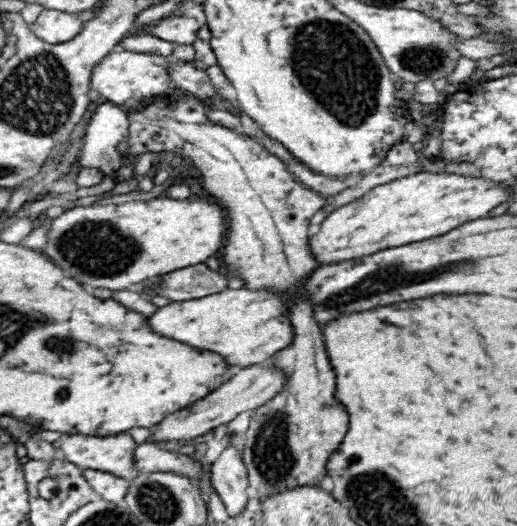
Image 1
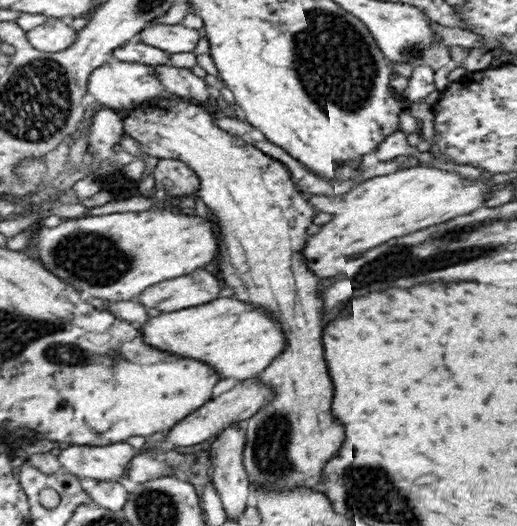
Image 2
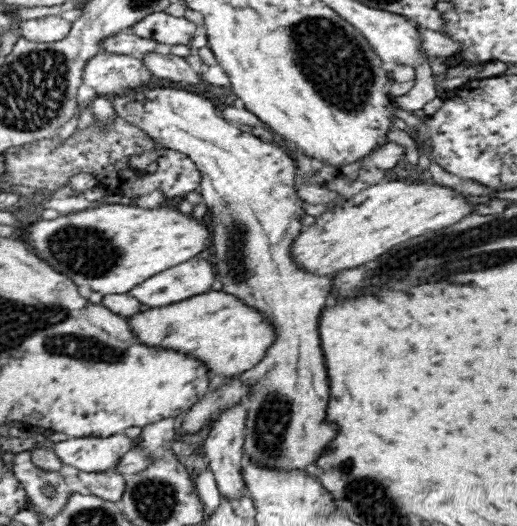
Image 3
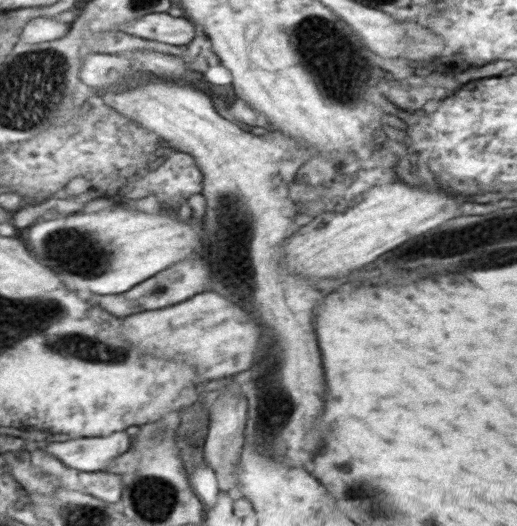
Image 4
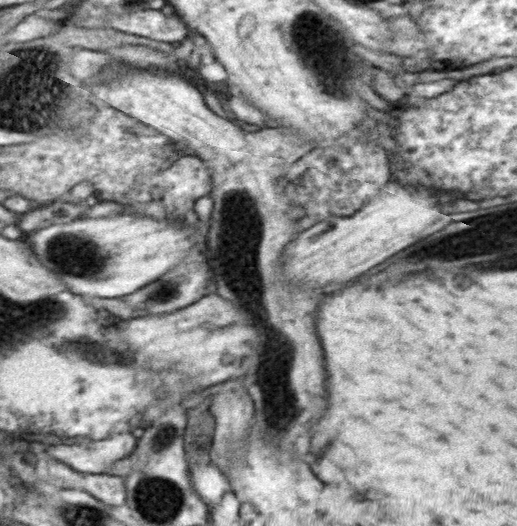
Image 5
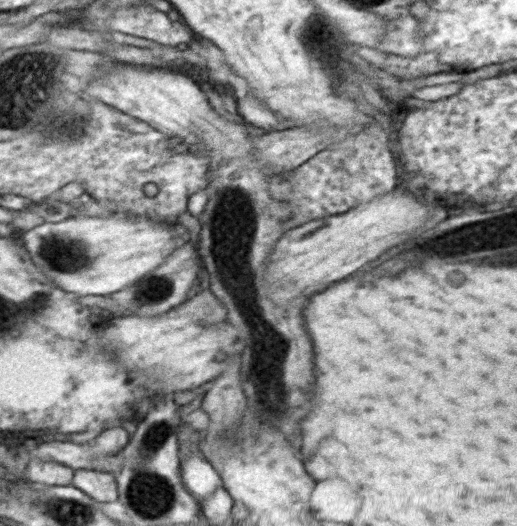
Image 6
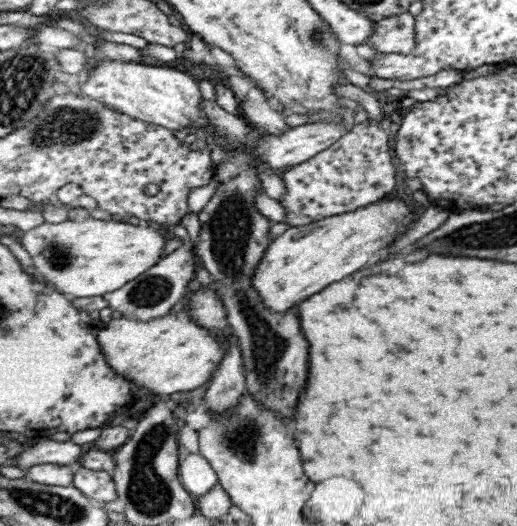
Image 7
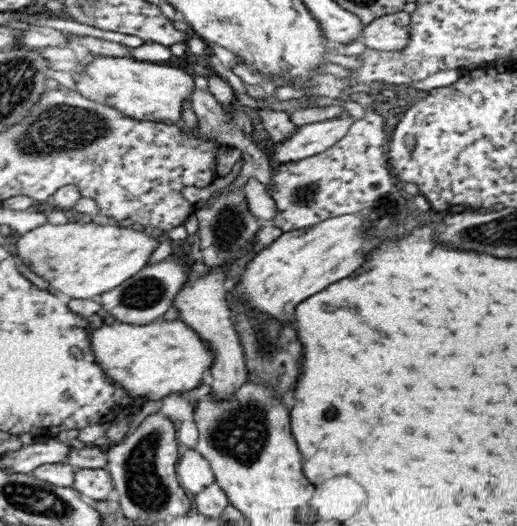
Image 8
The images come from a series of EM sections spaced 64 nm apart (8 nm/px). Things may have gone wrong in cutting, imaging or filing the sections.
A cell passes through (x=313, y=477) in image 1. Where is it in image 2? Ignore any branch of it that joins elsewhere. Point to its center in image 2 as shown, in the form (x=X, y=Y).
(x=263, y=218)

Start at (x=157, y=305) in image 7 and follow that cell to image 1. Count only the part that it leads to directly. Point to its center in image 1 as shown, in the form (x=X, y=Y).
(x=192, y=283)

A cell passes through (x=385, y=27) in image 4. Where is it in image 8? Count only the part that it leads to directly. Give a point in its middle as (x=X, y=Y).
(x=338, y=26)

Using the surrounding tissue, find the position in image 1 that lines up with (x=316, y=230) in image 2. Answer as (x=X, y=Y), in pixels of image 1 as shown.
(x=315, y=221)

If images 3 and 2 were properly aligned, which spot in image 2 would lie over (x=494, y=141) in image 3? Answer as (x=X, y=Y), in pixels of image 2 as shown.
(x=493, y=132)

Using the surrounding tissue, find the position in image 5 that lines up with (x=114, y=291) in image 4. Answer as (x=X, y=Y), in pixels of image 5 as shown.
(x=121, y=294)

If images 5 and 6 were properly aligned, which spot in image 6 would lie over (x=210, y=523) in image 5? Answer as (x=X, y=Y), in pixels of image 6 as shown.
(x=203, y=520)

